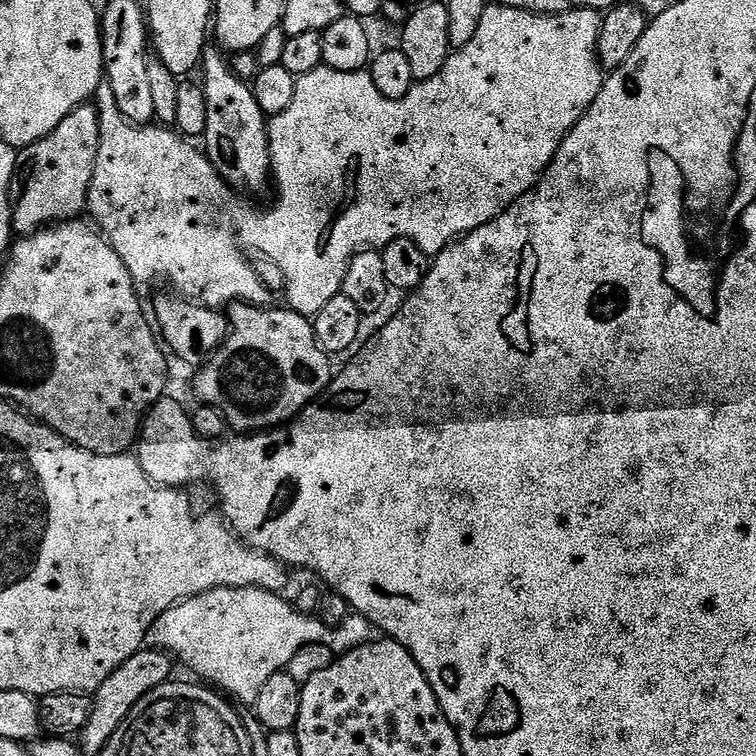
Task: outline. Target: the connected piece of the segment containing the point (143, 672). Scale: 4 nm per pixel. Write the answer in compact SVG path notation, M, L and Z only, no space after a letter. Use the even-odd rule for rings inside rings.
M141 650L126 658L124 664L118 665L91 697L92 712L84 723L83 731L79 733L79 743L96 744L95 746L107 744L121 722L130 714L130 710L134 710L134 706L147 692L152 692L173 679L172 664L174 665L173 657L159 650Z

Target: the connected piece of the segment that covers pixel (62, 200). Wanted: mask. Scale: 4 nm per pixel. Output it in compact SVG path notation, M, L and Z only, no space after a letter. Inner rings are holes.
M91 103L75 108L46 138L19 149L16 180L18 191L12 205L12 231L33 236L53 224L75 220L88 206L88 191L100 145L100 123Z

